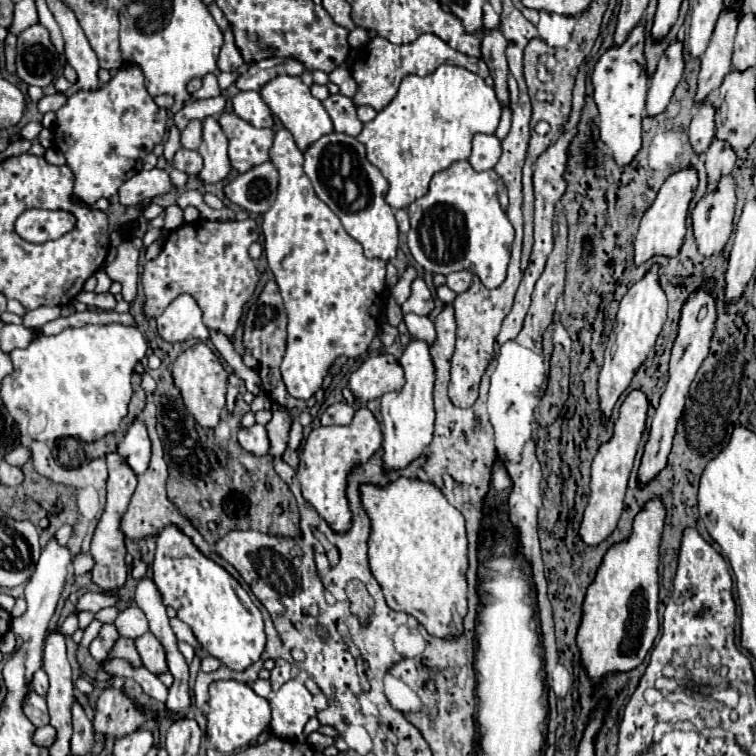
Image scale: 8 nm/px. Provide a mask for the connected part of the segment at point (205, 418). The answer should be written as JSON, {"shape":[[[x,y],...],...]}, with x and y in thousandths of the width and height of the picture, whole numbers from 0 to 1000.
{"shape":[[[261,454],[250,459],[229,480],[229,504],[231,512],[239,517],[242,533],[247,544],[258,552],[258,557],[266,565],[284,565],[292,554],[292,544],[298,538],[298,520],[300,520],[300,491],[295,488],[290,472],[271,454]]]}

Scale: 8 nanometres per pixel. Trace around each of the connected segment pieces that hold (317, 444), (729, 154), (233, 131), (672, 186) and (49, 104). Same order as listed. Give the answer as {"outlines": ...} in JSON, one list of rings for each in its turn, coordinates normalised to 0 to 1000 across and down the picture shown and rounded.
{"outlines":[[[[478,538],[470,544],[470,552],[462,562],[438,562],[438,565],[419,565],[409,573],[401,599],[398,599],[398,615],[393,620],[393,634],[398,639],[398,649],[403,663],[417,671],[417,676],[433,689],[433,694],[443,705],[459,705],[467,692],[467,679],[462,673],[459,663],[459,628],[485,612],[507,586],[507,570],[485,538]]],[[[948,181],[940,187],[938,197],[933,200],[933,221],[935,221],[935,231],[938,231],[938,250],[946,250],[954,231],[962,231],[970,226],[972,208],[975,205],[962,187],[954,187]]],[[[292,149],[290,165],[303,184],[303,210],[311,226],[324,229],[356,210],[364,181],[361,171],[340,171],[311,149]]],[[[917,221],[901,224],[896,229],[888,229],[880,242],[874,245],[864,271],[853,279],[848,290],[845,308],[840,313],[840,348],[853,348],[864,337],[896,337],[898,327],[906,313],[906,290],[909,290],[909,276],[914,269],[914,261],[922,250],[922,226]]],[[[73,123],[73,126],[62,126],[49,136],[52,149],[62,149],[62,147],[78,147],[83,139],[89,136],[89,128],[83,123]]]]}

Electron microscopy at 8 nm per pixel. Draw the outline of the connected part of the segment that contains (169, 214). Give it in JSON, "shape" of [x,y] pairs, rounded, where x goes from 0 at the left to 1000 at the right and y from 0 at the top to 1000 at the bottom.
{"shape":[[[224,271],[218,274],[218,303],[221,306],[229,306],[234,300],[239,300],[245,292],[242,292],[242,279],[234,274],[234,271]]]}

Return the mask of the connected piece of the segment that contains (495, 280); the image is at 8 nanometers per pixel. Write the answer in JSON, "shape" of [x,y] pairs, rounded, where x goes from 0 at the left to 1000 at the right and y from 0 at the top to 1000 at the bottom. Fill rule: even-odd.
{"shape":[[[604,213],[589,226],[581,226],[573,231],[567,255],[557,263],[546,266],[541,271],[541,287],[544,287],[544,303],[538,308],[538,324],[546,337],[546,343],[565,358],[565,361],[583,361],[594,364],[602,358],[623,358],[634,366],[634,372],[644,382],[657,382],[668,366],[671,366],[671,351],[676,343],[676,321],[679,321],[679,298],[673,295],[668,279],[660,271],[657,263],[657,239],[660,231],[649,226],[628,226],[620,213]]]}

